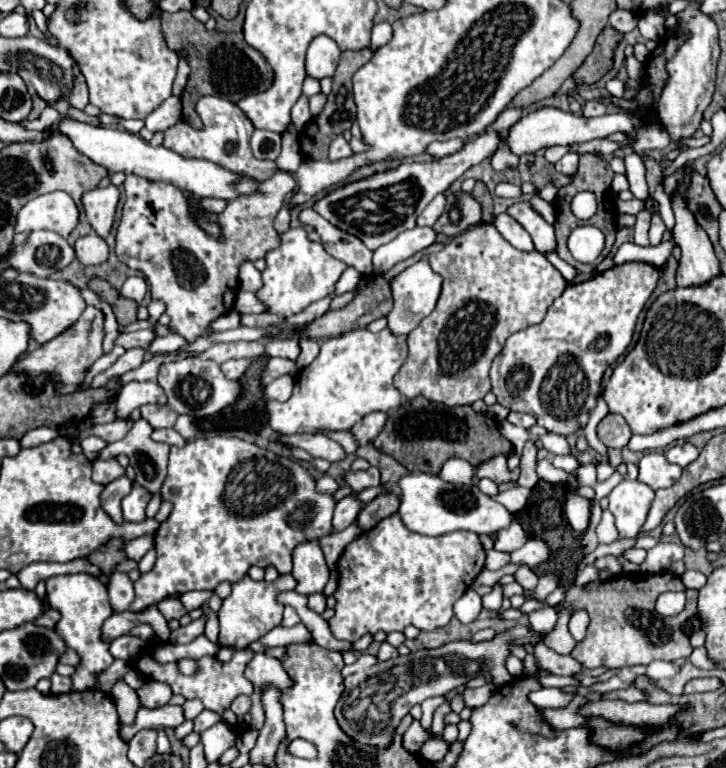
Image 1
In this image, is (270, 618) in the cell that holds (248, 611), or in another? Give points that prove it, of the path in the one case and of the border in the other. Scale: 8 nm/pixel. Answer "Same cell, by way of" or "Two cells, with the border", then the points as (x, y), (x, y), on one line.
Same cell, by way of (263, 607)

